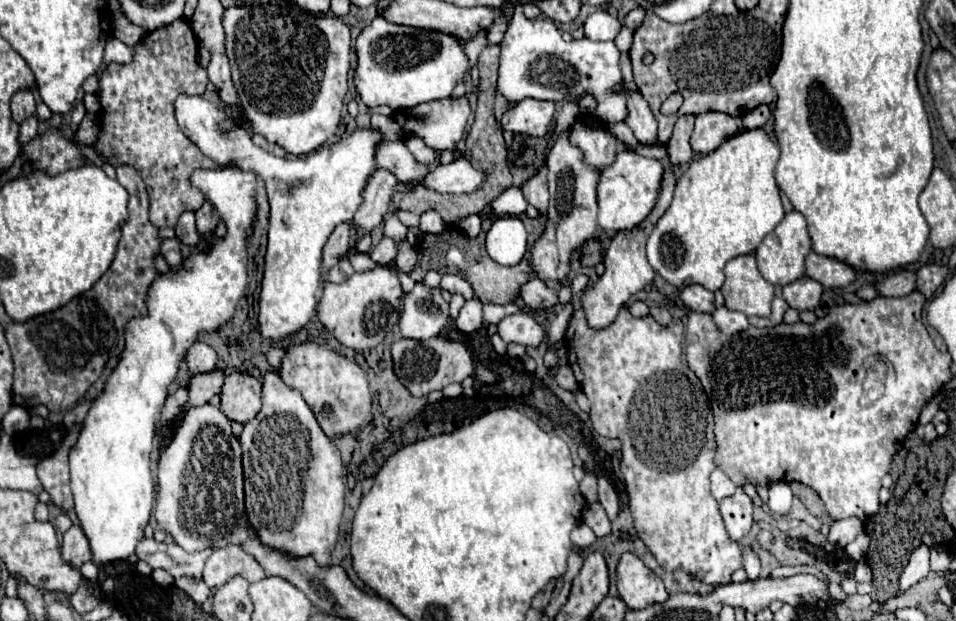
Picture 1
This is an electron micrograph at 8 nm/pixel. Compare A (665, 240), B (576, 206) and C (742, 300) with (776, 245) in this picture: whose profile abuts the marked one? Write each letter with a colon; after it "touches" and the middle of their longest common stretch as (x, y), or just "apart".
A: touches (768, 233)
B: apart
C: touches (760, 272)

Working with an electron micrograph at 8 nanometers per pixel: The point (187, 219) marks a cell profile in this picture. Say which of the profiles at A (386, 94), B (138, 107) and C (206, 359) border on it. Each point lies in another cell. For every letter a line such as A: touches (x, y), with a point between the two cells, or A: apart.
A: apart
B: touches (181, 213)
C: apart

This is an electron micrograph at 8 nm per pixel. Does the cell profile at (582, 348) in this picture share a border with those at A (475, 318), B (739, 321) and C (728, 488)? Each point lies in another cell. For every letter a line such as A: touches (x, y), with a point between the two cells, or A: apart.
A: apart
B: apart
C: touches (709, 486)

